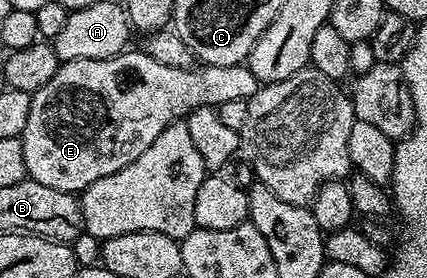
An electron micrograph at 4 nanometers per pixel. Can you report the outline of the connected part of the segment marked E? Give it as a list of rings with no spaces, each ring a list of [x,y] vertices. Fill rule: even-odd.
[[[132,52],[110,59],[63,62],[53,78],[32,94],[30,116],[19,136],[31,180],[54,187],[54,191],[79,195],[90,183],[98,183],[98,179],[134,163],[173,121],[187,118],[203,105],[247,101],[262,84],[247,64],[201,64],[179,69],[160,63],[146,52]]]

